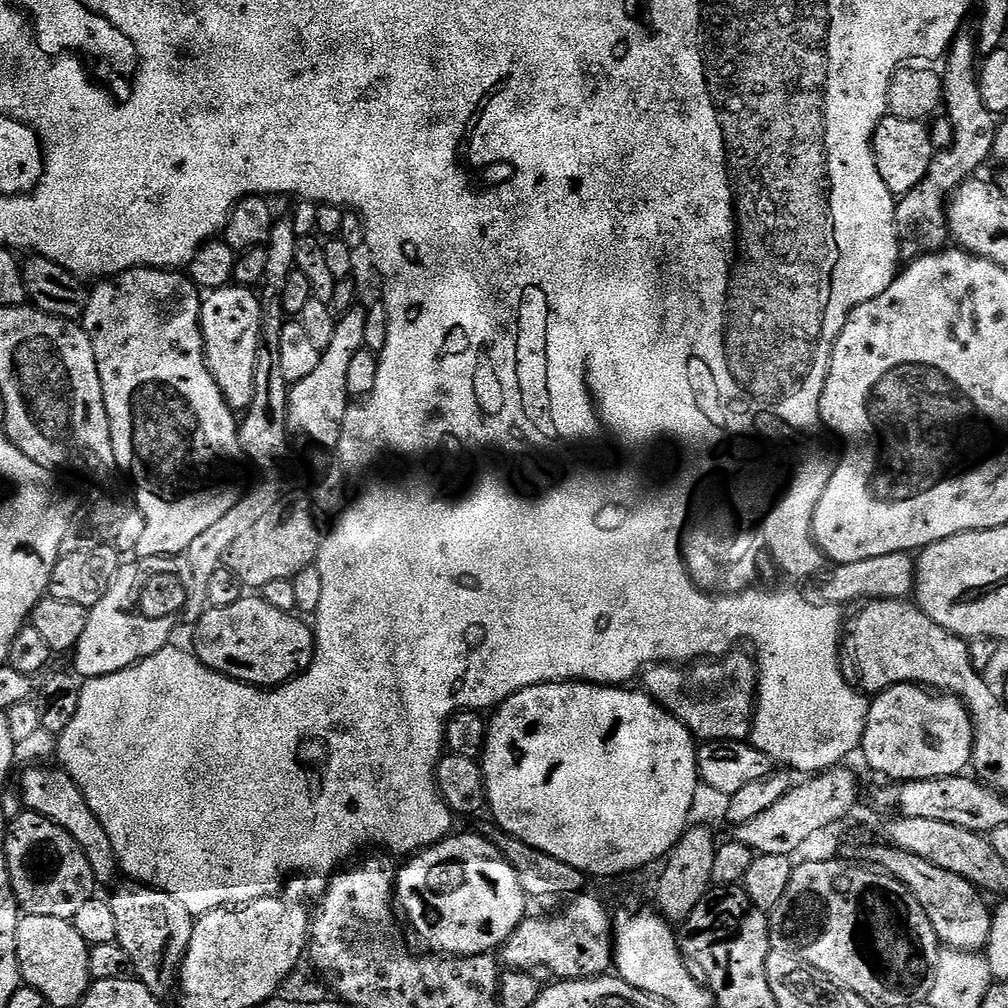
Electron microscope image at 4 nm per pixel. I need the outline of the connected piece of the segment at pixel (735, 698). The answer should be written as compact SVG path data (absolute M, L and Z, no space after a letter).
M732 650L719 658L704 658L687 666L676 662L653 664L643 673L643 687L701 741L747 741L756 715L758 664L740 651Z

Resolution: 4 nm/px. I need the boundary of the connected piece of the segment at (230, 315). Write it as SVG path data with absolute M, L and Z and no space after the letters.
M233 282L224 288L216 288L207 293L200 301L200 329L204 335L204 357L208 368L214 374L226 402L237 414L247 412L254 396L254 370L258 362L258 342L260 341L260 323L264 317L264 305L261 297L251 292L252 288Z

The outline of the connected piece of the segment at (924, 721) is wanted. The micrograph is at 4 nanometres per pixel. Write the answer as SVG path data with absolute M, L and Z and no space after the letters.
M895 684L871 697L859 751L864 752L865 762L874 771L881 772L889 781L903 782L961 775L971 765L972 746L975 743L976 725L960 697L919 684Z

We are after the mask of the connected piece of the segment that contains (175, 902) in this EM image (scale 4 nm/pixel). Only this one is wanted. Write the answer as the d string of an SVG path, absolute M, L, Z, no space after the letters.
M124 882L110 903L118 922L116 943L120 944L130 963L135 979L141 980L154 995L173 995L180 978L180 967L190 946L194 915L171 891L143 882Z

